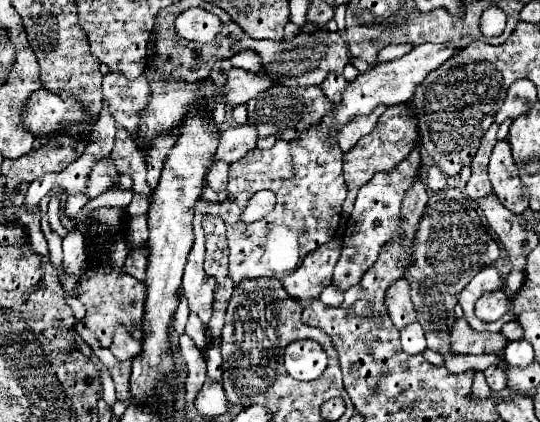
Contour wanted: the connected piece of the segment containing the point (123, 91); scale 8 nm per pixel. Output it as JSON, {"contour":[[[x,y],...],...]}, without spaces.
{"contour":[[[109,72],[103,76],[103,88],[101,90],[103,90],[103,102],[107,102],[109,112],[115,116],[117,124],[135,134],[135,130],[131,130],[131,124],[139,124],[139,112],[147,104],[147,98],[149,98],[147,80],[143,76],[139,76],[137,80],[127,80],[123,74]]]}

